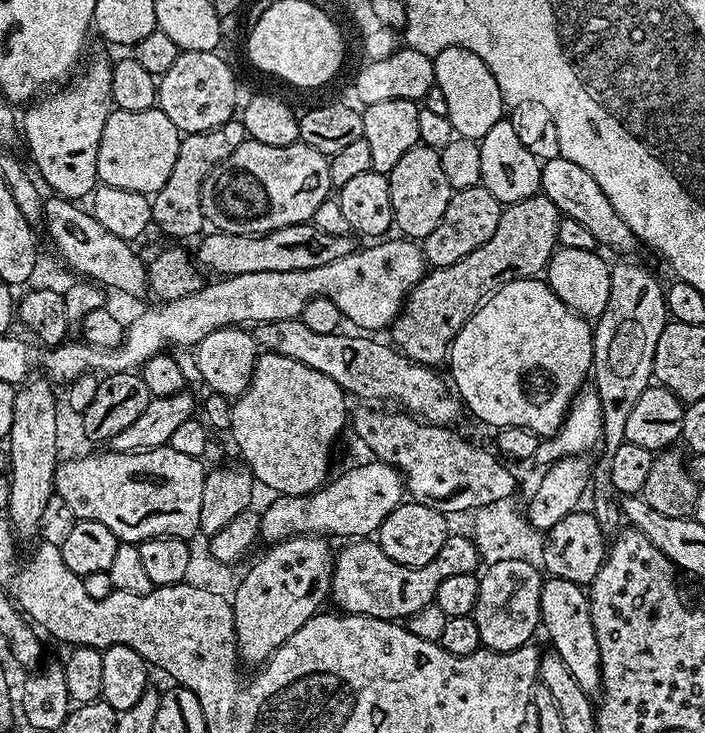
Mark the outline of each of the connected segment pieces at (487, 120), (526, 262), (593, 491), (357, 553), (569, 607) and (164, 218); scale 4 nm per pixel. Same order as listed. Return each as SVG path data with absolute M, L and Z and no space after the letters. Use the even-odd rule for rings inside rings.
M447 48L442 50L434 58L436 65L436 87L446 94L446 110L448 111L448 120L454 126L457 137L465 140L480 141L498 122L506 111L504 95L486 62L478 58L465 48Z
M542 194L507 205L498 218L498 230L478 250L445 268L425 271L392 323L391 343L419 364L440 366L443 360L445 363L462 326L492 293L512 280L539 277L547 269L548 260L558 247L556 235L561 219L554 202Z
M618 262L611 267L610 295L606 310L595 319L592 334L592 384L599 396L603 414L602 439L597 458L591 463L590 511L602 534L615 537L622 527L618 493L611 481L612 459L624 444L627 419L642 391L653 381L654 352L658 339L668 323L665 289L657 278L636 262ZM594 382L594 383L593 383Z
M449 534L442 550L426 562L426 566L421 568L411 568L405 564L394 562L394 558L382 551L379 543L372 538L360 538L355 542L348 542L344 549L337 551L332 565L332 589L330 591L331 603L336 603L341 613L350 616L373 616L379 620L391 620L393 622L407 621L408 617L413 616L436 599L438 586L446 578L451 578L454 574L470 574L476 572L481 567L482 559L475 541L471 535L456 536Z
M548 576L542 586L540 599L540 623L542 632L548 635L551 651L566 662L570 674L589 694L601 691L600 686L600 655L598 654L598 638L594 634L594 622L590 618L587 591L574 582L566 582L566 578Z
M240 118L230 119L209 132L187 133L178 146L178 158L174 158L174 170L170 170L166 186L151 197L153 225L157 229L160 227L166 235L173 236L176 242L184 242L180 240L188 240L191 236L199 237L206 228L202 214L202 182L210 170L219 168L222 161L230 158L230 154L242 146L245 138L244 121Z

